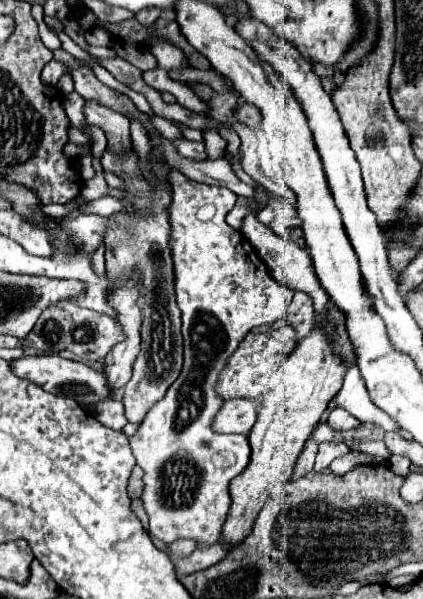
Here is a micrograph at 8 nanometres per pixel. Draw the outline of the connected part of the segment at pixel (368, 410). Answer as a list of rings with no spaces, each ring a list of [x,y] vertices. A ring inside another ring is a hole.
[[[350,366],[344,374],[344,386],[336,394],[336,402],[340,408],[348,410],[354,418],[362,422],[374,422],[386,432],[398,432],[400,426],[382,410],[370,402],[370,396],[366,394],[366,386],[362,382],[362,376],[358,374],[358,366]]]

